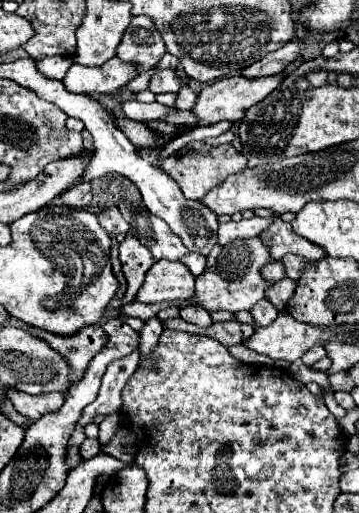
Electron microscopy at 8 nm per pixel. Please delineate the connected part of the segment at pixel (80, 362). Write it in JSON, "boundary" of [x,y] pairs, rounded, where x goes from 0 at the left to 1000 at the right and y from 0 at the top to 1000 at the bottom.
{"boundary":[[[81,637],[75,645],[92,649],[97,657],[114,657],[114,665],[125,665],[142,680],[159,680],[159,688],[170,688],[170,696],[192,704],[198,750],[209,750],[209,743],[226,743],[226,731],[237,731],[248,704],[281,680],[292,680],[292,645],[281,637],[237,637],[198,657],[164,657],[97,637]]]}

